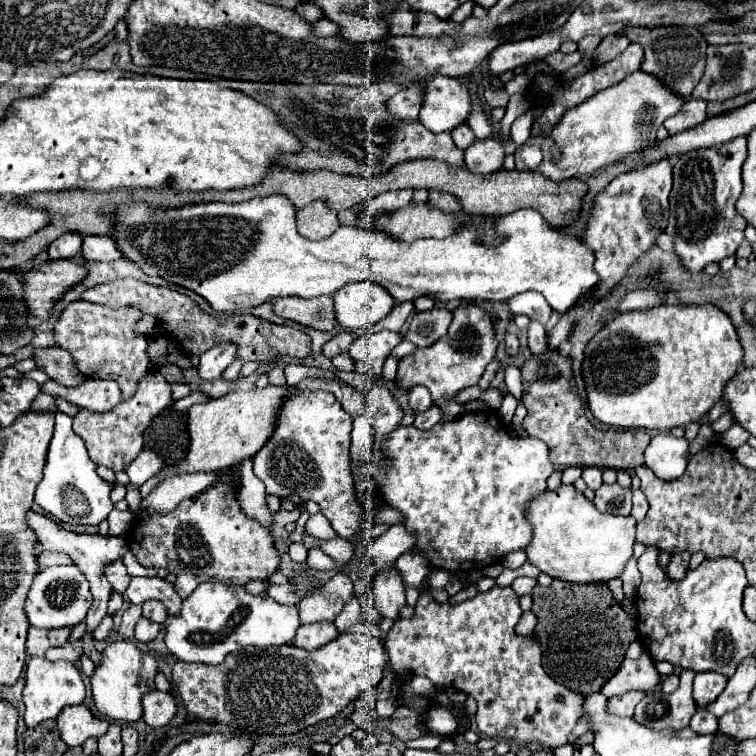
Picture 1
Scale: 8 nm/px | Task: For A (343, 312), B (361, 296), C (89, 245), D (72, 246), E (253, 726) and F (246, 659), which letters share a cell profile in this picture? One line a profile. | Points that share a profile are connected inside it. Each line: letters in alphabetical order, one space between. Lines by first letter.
A B
C
D
E F

